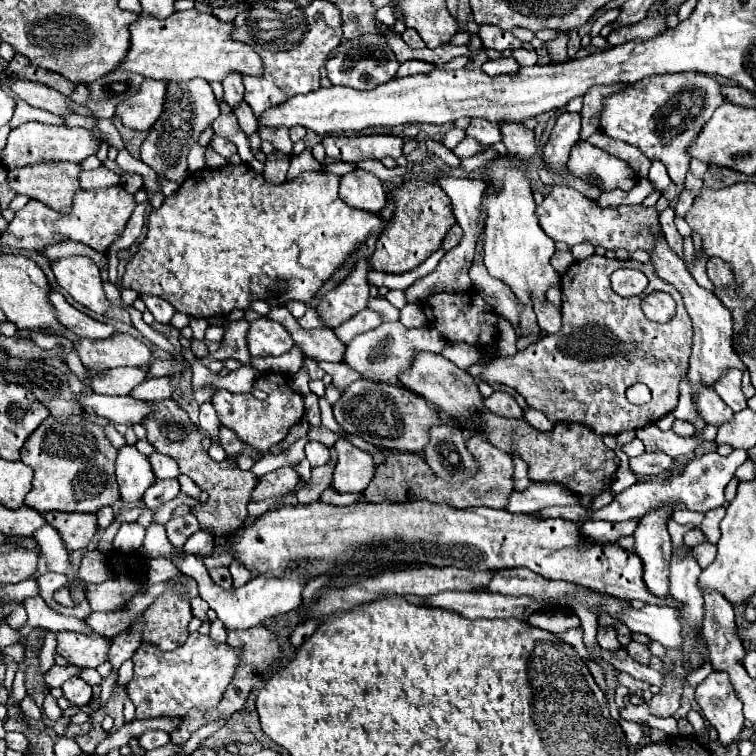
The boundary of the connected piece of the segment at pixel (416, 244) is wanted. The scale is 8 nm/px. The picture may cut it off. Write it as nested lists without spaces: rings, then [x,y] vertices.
[[[430,178],[428,182],[420,182],[420,180],[402,182],[392,192],[394,192],[394,204],[396,204],[394,216],[388,222],[386,230],[380,234],[376,242],[376,252],[368,264],[372,270],[402,274],[402,272],[414,270],[430,254],[434,254],[440,248],[448,230],[456,224],[456,220],[452,214],[450,198],[436,184],[436,178]]]

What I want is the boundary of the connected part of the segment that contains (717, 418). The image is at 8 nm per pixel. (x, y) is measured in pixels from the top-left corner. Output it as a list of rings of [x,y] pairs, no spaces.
[[[700,388],[698,394],[698,410],[706,424],[710,426],[722,426],[732,420],[734,412],[720,400],[720,396],[714,392],[714,388]]]

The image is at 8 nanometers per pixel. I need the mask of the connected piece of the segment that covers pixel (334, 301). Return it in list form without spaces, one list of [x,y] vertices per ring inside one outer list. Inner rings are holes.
[[[360,260],[350,276],[318,302],[316,312],[326,328],[336,328],[368,306],[368,264]]]

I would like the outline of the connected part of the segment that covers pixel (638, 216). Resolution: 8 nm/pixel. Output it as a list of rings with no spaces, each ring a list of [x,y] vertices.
[[[554,186],[552,192],[544,198],[544,202],[538,206],[540,226],[542,230],[554,240],[564,242],[570,248],[574,244],[590,242],[592,246],[602,246],[606,250],[628,250],[630,254],[636,250],[650,252],[654,248],[656,236],[660,234],[660,222],[658,222],[658,210],[646,208],[646,206],[608,206],[600,208],[594,204],[594,200],[582,196],[570,186]]]

